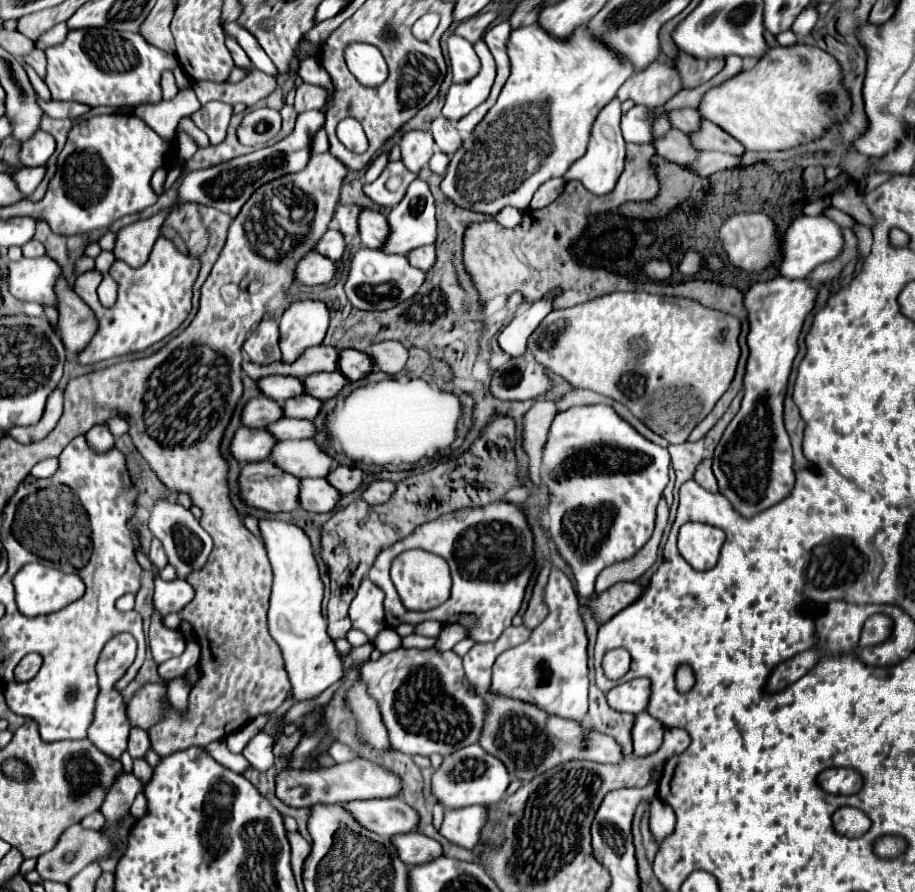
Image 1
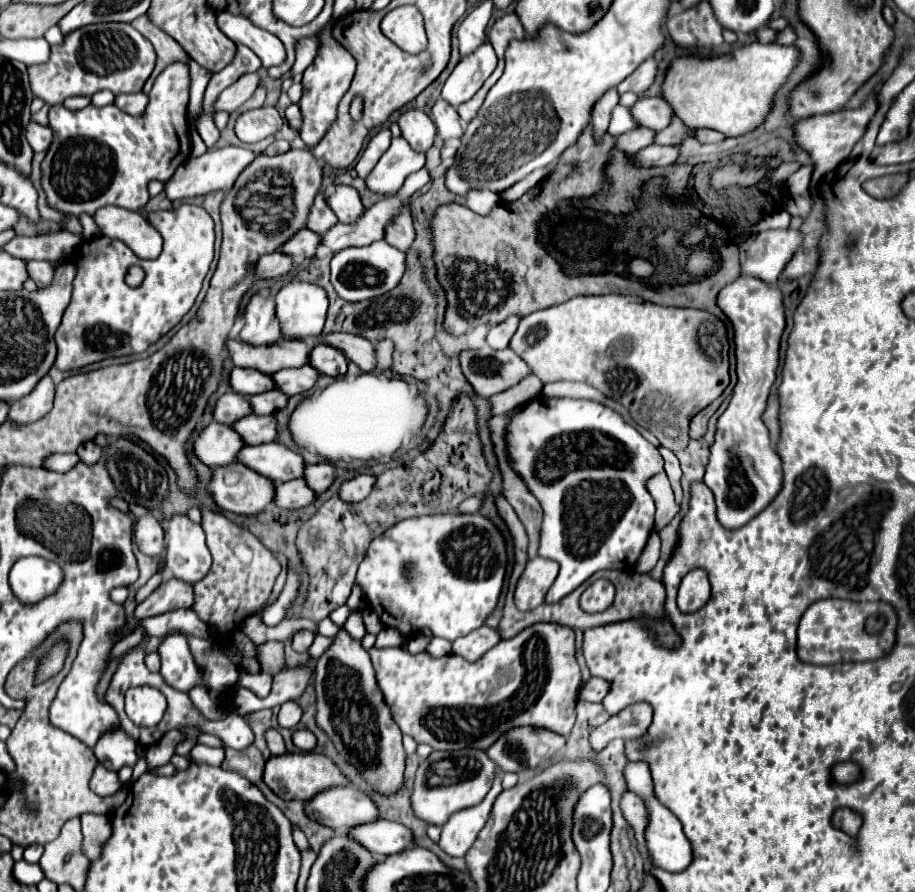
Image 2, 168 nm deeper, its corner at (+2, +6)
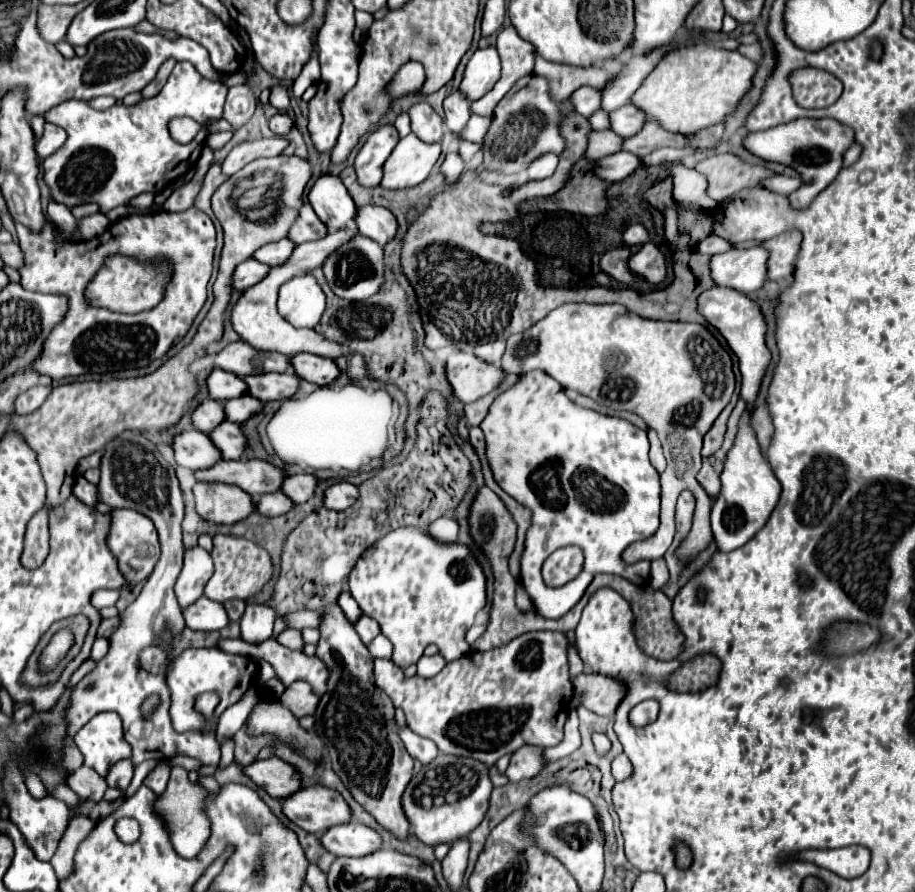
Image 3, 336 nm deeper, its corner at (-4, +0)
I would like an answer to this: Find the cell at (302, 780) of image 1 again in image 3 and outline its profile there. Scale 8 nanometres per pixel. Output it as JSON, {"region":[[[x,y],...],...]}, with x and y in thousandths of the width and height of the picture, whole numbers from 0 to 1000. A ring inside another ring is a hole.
{"region":[[[304,849],[278,853],[264,860],[264,867],[302,896],[310,896],[328,885],[328,869]]]}

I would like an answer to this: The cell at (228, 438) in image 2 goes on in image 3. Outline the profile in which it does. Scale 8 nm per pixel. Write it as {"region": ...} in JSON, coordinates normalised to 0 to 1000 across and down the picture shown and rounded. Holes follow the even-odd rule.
{"region":[[[214,481],[195,485],[190,490],[188,503],[190,503],[192,521],[210,526],[210,528],[232,524],[234,519],[240,517],[240,508],[234,501],[234,497],[230,494],[230,490]]]}

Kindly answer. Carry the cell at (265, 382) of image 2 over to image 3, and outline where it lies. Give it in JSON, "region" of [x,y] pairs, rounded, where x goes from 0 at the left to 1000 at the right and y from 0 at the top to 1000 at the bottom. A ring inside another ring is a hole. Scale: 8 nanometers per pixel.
{"region":[[[232,414],[232,418],[225,423],[225,434],[227,434],[230,447],[240,452],[269,441],[269,429],[262,423],[251,420],[249,416],[243,416],[243,414]]]}

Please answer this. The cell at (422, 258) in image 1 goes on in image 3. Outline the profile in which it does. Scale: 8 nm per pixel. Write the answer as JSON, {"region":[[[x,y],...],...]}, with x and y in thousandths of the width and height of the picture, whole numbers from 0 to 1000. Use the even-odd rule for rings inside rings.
{"region":[[[411,230],[391,232],[387,250],[393,263],[404,266],[415,275],[424,272],[433,263],[433,257],[435,257],[431,241],[422,232],[411,232]]]}

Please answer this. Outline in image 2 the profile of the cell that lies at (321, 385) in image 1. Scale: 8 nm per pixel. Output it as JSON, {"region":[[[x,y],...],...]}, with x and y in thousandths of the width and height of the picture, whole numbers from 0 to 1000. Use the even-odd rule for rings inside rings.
{"region":[[[332,409],[326,414],[308,414],[297,420],[302,427],[302,436],[310,438],[313,443],[326,443],[343,434],[350,418],[341,414],[341,409]]]}

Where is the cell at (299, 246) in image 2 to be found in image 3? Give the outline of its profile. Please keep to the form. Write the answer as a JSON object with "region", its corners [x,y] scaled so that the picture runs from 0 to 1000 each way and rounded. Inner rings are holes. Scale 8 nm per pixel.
{"region":[[[306,268],[306,270],[299,270],[299,272],[291,272],[291,277],[284,277],[282,281],[278,281],[275,290],[299,299],[299,297],[313,295],[319,279],[321,279],[321,272],[317,272],[315,268]]]}

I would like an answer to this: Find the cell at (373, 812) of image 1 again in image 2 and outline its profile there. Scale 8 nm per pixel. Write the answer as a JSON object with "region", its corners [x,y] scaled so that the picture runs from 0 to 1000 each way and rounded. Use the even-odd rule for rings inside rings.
{"region":[[[378,880],[378,882],[363,882],[348,889],[341,898],[334,900],[334,914],[365,932],[378,932],[387,925],[398,925],[398,923],[407,923],[415,918],[415,907],[400,889],[396,889],[393,885],[385,880]]]}

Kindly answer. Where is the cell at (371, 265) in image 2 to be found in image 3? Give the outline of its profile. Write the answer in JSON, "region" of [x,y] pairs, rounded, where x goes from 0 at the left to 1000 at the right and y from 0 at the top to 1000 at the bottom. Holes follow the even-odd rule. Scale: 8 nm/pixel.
{"region":[[[387,263],[383,272],[376,272],[365,281],[363,286],[356,288],[356,295],[352,295],[354,311],[365,326],[365,331],[376,333],[380,337],[396,337],[409,328],[415,326],[417,313],[420,313],[420,295],[417,295],[417,277],[409,272],[402,266]]]}

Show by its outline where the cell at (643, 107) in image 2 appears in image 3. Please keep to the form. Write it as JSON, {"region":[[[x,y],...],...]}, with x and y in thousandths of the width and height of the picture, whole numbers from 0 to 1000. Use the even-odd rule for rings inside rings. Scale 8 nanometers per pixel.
{"region":[[[682,118],[675,124],[667,127],[667,145],[673,151],[682,151],[682,154],[689,154],[689,151],[697,149],[702,145],[704,136],[706,136],[706,129],[702,129],[691,118]]]}

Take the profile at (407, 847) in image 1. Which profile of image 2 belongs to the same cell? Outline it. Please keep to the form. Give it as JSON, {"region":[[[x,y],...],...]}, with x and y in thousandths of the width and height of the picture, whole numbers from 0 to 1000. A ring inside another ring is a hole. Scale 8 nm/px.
{"region":[[[422,918],[380,929],[380,936],[415,961],[424,961],[426,956],[439,956],[442,952],[452,950],[450,932],[437,923]]]}

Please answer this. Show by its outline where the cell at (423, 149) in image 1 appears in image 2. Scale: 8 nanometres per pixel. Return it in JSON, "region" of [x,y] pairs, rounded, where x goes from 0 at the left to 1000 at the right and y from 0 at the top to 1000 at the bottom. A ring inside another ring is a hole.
{"region":[[[446,122],[444,127],[437,129],[435,140],[437,140],[439,154],[457,172],[466,172],[472,165],[474,154],[477,154],[477,142],[466,127],[461,127],[457,122]]]}

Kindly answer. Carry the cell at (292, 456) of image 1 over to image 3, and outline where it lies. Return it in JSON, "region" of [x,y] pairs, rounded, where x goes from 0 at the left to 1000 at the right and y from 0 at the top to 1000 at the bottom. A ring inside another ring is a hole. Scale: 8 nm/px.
{"region":[[[286,515],[238,517],[234,524],[214,528],[216,539],[258,544],[275,557],[304,550],[310,539],[310,528]]]}

